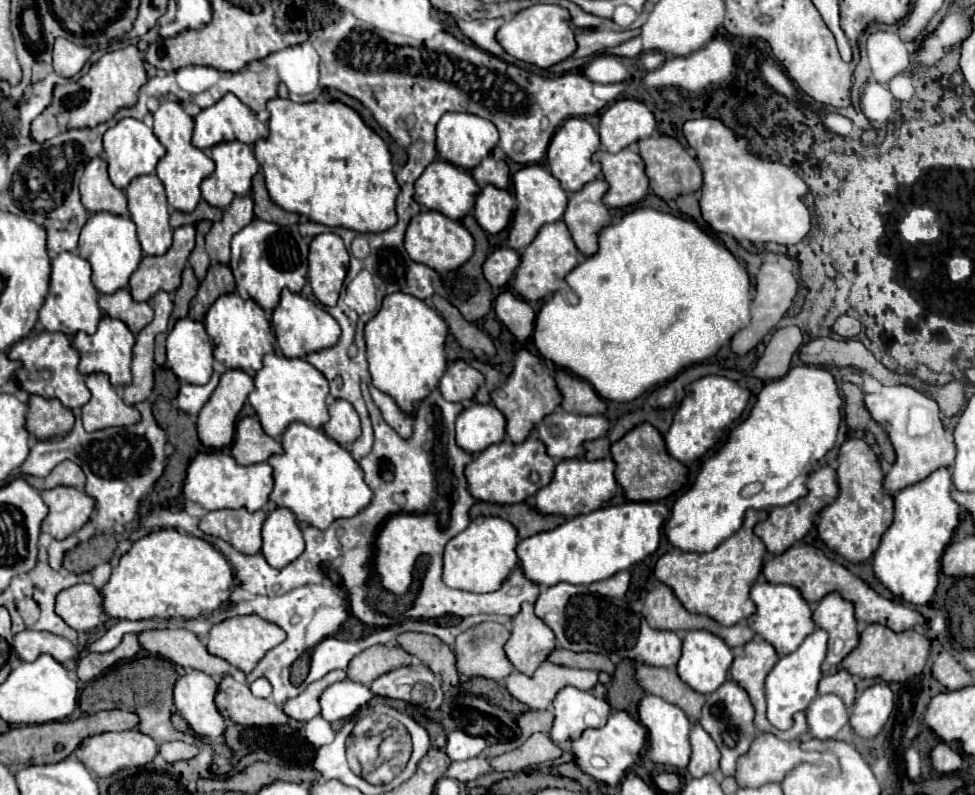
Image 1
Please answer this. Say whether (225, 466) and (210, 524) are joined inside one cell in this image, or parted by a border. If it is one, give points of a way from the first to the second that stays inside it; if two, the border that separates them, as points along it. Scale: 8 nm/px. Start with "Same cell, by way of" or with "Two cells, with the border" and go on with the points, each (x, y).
Two cells, with the border (204, 512), (211, 512), (223, 509), (239, 510), (240, 508), (247, 508), (250, 512), (257, 512), (258, 510), (266, 508)

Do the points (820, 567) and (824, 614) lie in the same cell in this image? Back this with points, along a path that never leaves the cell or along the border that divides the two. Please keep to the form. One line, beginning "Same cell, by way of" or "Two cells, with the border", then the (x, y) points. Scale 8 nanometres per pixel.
Two cells, with the border (814, 605), (828, 594), (837, 592), (842, 598), (845, 598), (854, 605), (854, 616), (859, 626)

